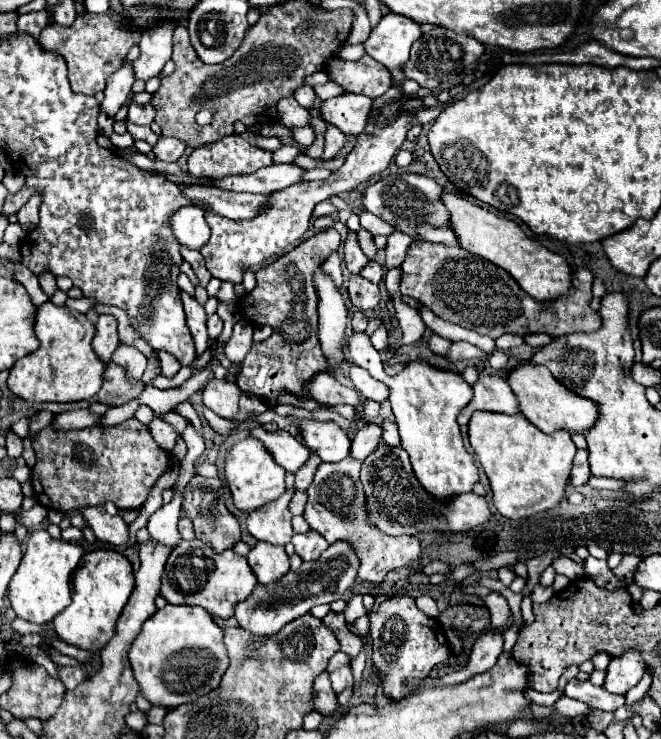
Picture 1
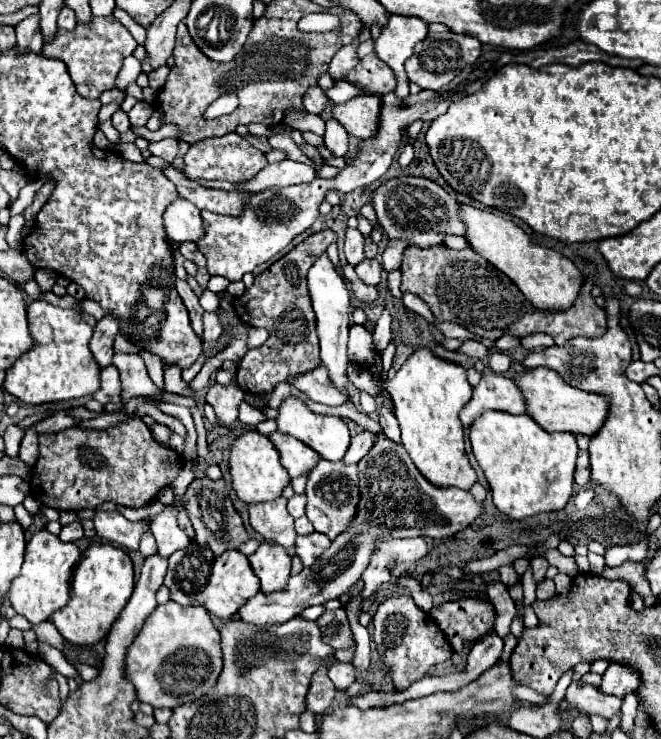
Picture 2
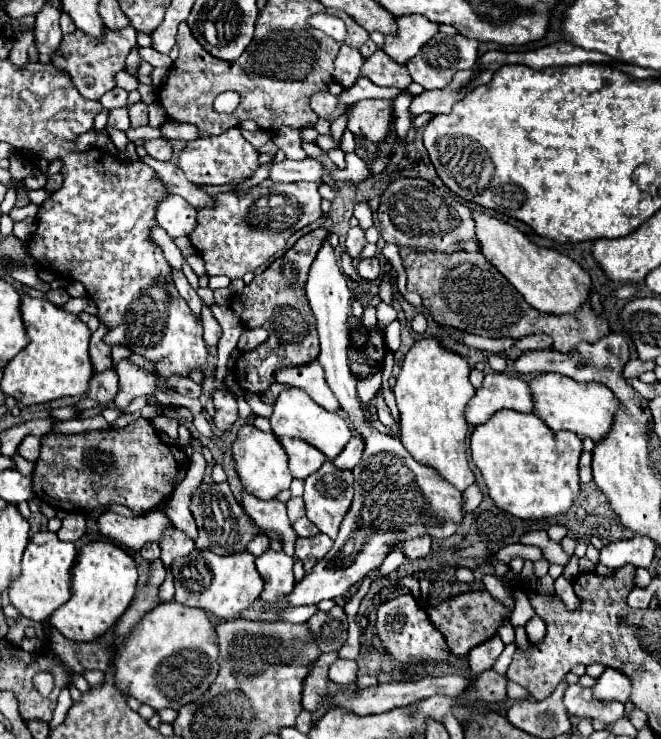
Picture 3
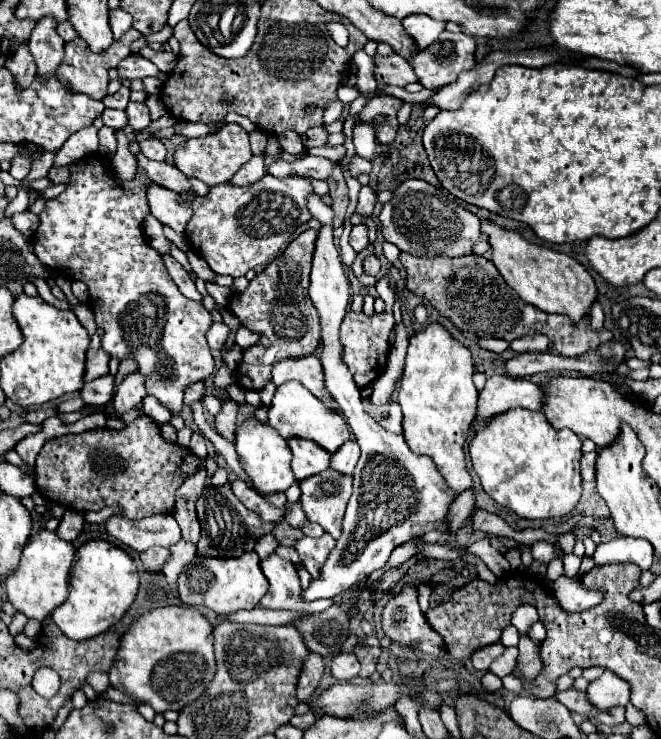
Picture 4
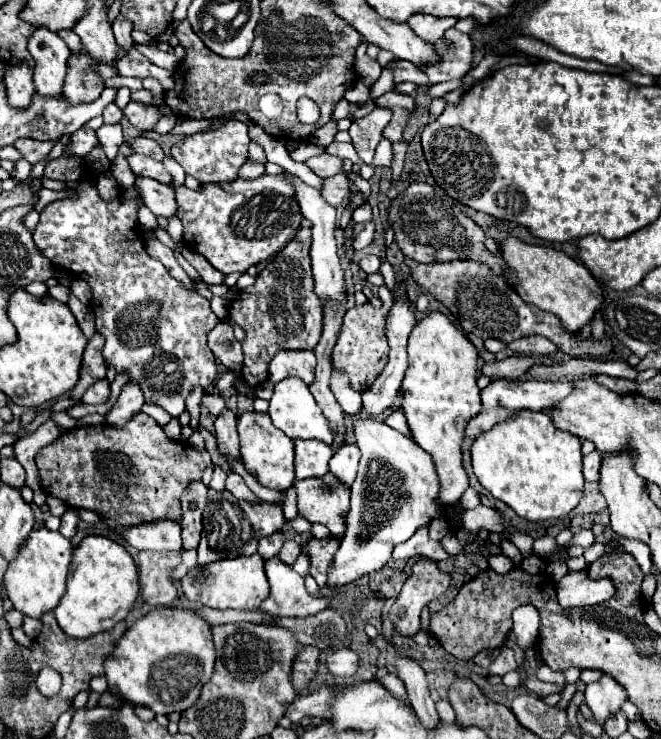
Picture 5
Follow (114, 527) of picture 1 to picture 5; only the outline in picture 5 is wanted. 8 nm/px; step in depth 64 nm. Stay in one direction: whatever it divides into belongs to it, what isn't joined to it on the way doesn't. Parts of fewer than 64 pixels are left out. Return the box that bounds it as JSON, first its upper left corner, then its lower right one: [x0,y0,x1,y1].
[120,520,182,550]

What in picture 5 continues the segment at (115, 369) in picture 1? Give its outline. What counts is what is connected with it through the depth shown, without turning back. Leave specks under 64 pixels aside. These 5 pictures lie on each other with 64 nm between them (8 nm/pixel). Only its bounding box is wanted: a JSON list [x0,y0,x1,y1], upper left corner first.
[82,378,110,404]

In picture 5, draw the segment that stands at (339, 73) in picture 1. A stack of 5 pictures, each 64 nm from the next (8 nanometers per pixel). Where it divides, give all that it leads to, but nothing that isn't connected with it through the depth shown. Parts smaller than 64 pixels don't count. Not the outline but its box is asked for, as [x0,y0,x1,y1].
[392,60,428,86]

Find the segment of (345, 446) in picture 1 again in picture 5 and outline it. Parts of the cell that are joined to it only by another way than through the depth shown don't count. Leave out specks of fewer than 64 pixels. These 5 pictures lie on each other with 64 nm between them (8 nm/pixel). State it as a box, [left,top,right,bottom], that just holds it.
[268,378,334,446]

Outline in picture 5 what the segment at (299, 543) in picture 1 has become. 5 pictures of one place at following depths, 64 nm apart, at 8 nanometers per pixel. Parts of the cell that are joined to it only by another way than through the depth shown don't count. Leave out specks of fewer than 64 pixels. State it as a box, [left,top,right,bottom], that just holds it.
[302,538,338,584]

